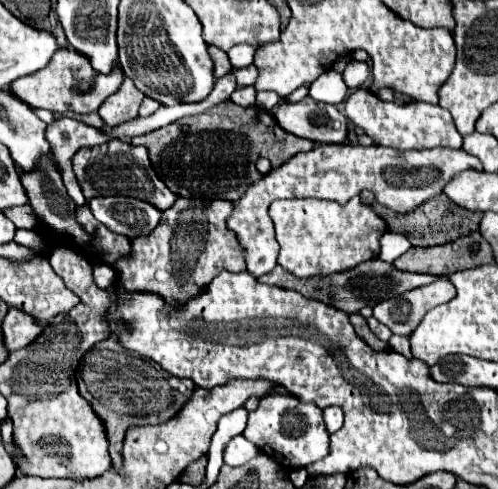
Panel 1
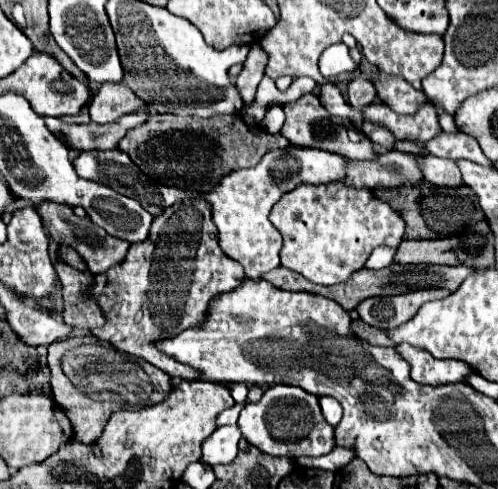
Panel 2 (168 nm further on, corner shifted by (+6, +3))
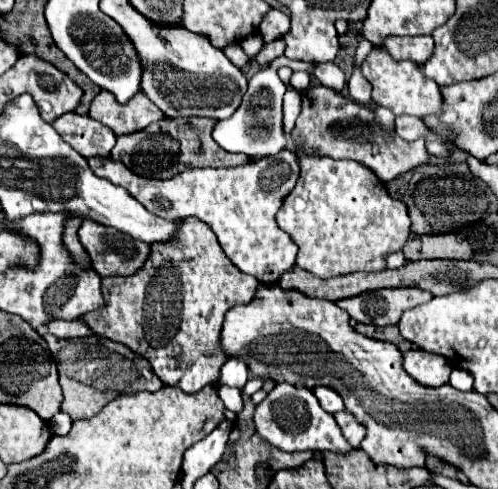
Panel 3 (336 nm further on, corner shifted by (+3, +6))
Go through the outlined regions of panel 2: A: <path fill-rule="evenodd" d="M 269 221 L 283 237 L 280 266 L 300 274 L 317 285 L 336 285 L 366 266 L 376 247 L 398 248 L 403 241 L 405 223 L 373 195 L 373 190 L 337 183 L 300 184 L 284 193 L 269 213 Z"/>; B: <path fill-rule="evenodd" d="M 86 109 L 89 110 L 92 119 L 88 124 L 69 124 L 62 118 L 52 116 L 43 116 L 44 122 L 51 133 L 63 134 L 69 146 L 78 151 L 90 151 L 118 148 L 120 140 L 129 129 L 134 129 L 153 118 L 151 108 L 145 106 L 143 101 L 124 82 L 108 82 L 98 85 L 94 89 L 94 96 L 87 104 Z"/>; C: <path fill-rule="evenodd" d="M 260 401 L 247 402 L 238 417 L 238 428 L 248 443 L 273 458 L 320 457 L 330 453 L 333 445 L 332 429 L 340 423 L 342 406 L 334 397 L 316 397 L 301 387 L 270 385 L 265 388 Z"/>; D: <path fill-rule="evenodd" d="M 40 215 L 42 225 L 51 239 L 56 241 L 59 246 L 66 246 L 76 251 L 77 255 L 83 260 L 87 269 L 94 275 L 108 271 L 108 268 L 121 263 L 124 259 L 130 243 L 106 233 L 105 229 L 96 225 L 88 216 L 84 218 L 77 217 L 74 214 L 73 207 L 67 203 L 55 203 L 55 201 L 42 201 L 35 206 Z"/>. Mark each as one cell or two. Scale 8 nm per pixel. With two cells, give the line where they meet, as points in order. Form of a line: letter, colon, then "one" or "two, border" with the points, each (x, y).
A: one
B: two, border (144, 106), (124, 113), (110, 122), (96, 123), (92, 121)
C: two, border (319, 398), (318, 403), (321, 414), (332, 428)
D: one

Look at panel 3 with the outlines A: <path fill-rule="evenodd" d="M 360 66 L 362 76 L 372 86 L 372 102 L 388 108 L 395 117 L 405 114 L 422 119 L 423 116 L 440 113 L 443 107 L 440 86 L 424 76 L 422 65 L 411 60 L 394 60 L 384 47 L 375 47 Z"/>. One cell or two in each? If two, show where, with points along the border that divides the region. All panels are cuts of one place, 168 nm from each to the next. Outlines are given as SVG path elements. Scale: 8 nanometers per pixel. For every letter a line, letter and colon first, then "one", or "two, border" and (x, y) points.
A: one

